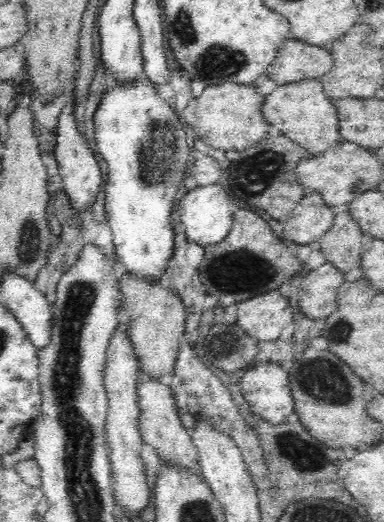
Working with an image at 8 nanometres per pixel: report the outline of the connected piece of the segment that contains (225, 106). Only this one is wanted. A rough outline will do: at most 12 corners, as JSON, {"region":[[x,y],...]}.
{"region":[[226,81],[197,100],[192,132],[244,150],[264,140],[256,86]]}

